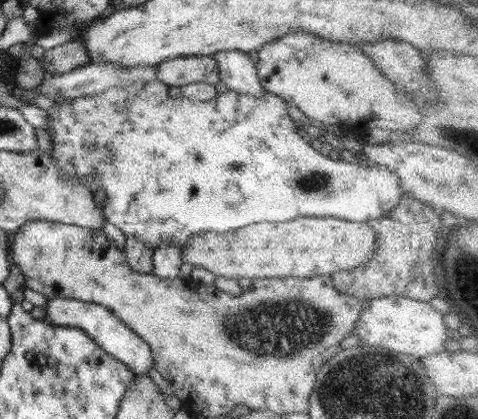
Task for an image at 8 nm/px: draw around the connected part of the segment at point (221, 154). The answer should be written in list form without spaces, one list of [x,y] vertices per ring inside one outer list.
[[[159,80],[125,87],[110,87],[101,93],[72,98],[72,101],[68,103],[61,103],[58,100],[48,109],[48,134],[52,141],[52,150],[49,153],[51,159],[65,175],[75,175],[77,179],[87,183],[91,177],[97,177],[97,185],[105,192],[106,197],[102,208],[105,219],[121,229],[125,235],[146,243],[152,250],[161,242],[172,241],[177,242],[182,251],[194,235],[238,230],[239,227],[259,223],[259,221],[279,223],[279,221],[293,221],[295,217],[335,217],[345,221],[366,223],[366,221],[387,215],[400,203],[403,191],[397,174],[393,174],[393,171],[381,164],[370,163],[363,166],[343,159],[333,160],[329,156],[318,153],[307,141],[307,137],[301,135],[300,126],[288,114],[288,105],[278,95],[267,92],[263,97],[258,98],[229,90],[217,93],[209,101],[195,101],[183,94],[175,98],[170,97],[168,88],[166,83]]]

